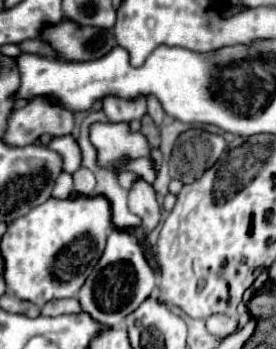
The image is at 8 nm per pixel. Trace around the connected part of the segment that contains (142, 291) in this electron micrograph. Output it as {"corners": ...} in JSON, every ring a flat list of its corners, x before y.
{"corners":[[115,229,107,239,107,247,101,261,97,263,97,269,93,269,93,273,81,287,79,301,83,311,89,313,95,321,109,327,117,327,133,309,137,309,137,305,141,305,145,297,153,293,153,289,155,289,155,275,149,263,145,261,137,237,131,231]]}

